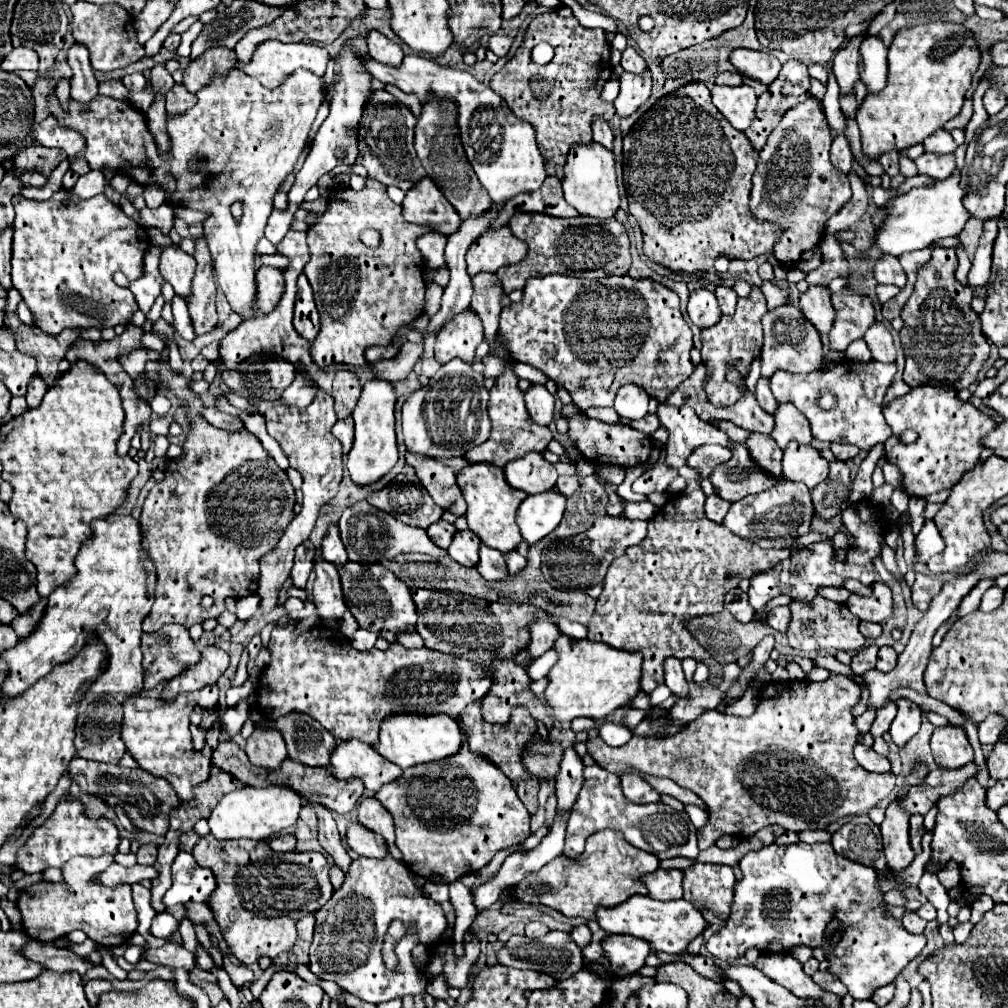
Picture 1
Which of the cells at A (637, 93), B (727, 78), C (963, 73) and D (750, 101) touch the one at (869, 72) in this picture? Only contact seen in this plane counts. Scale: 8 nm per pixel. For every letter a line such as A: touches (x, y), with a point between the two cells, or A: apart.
A: apart
B: apart
C: touches (887, 75)
D: apart

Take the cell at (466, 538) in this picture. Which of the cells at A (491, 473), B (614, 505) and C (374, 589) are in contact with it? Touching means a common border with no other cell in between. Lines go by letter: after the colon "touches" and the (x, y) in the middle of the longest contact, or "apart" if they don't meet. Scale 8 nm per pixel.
A: touches (475, 534)
B: apart
C: apart

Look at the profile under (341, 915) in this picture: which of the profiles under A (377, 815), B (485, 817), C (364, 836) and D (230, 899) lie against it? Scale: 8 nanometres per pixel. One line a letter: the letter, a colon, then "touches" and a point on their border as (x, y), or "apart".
A: touches (394, 858)
B: touches (407, 868)
C: touches (375, 858)
D: touches (325, 903)

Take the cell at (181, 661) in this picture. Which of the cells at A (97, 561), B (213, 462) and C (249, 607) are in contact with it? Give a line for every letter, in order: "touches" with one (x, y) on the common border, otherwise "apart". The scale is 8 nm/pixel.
A: touches (141, 661)
B: touches (165, 625)
C: apart

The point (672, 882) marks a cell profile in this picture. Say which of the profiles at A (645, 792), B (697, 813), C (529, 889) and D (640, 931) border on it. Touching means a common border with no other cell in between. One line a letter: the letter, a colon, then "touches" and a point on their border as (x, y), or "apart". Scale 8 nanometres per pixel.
A: apart
B: apart
C: touches (644, 882)
D: touches (663, 900)

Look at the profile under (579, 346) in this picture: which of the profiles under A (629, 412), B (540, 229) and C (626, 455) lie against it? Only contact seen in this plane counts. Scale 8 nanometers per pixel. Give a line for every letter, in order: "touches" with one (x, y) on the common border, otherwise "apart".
A: touches (631, 383)
B: touches (552, 274)
C: touches (578, 407)

